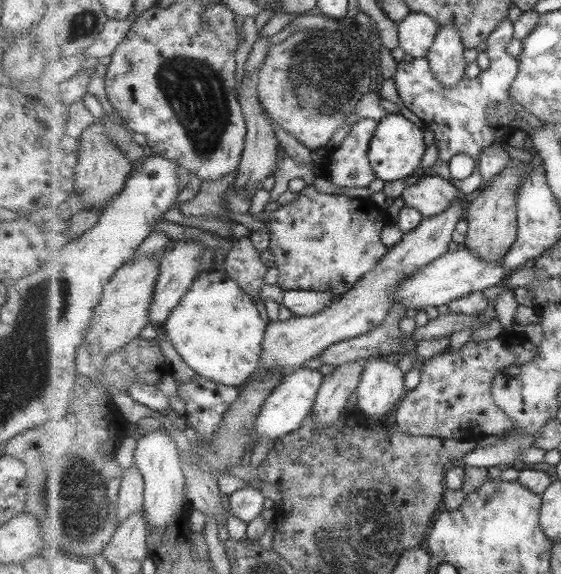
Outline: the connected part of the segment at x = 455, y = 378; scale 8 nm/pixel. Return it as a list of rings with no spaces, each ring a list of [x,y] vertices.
[[[514,328],[492,339],[480,342],[468,341],[460,349],[440,354],[431,352],[423,364],[420,383],[408,391],[404,400],[395,412],[399,428],[405,434],[413,436],[428,436],[444,439],[455,439],[463,442],[483,440],[485,436],[501,436],[509,431],[515,431],[515,422],[508,413],[496,404],[492,396],[493,381],[501,371],[513,365],[529,363],[537,359],[541,351],[536,344],[522,331]]]

